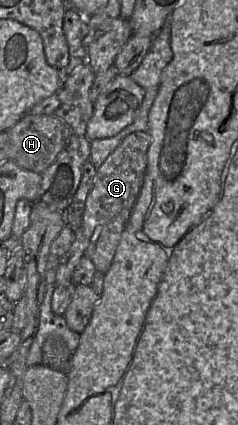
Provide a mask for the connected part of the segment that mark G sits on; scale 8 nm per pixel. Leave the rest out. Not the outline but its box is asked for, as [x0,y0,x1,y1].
[82,131,151,274]

